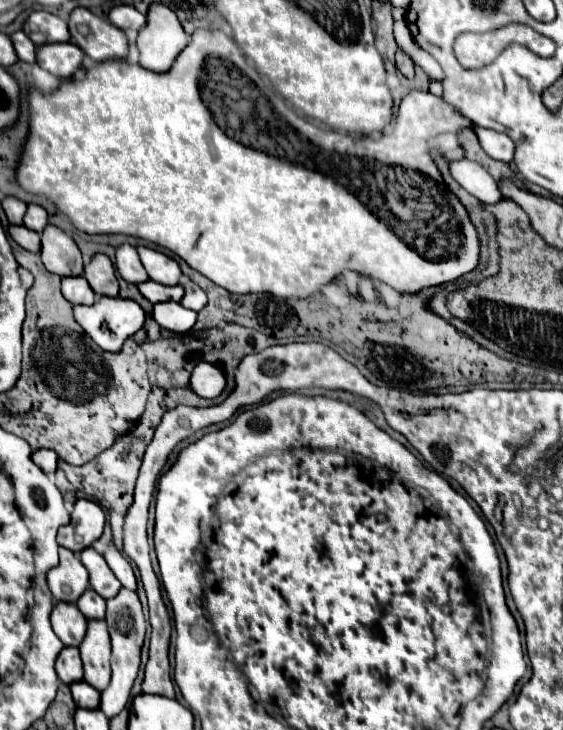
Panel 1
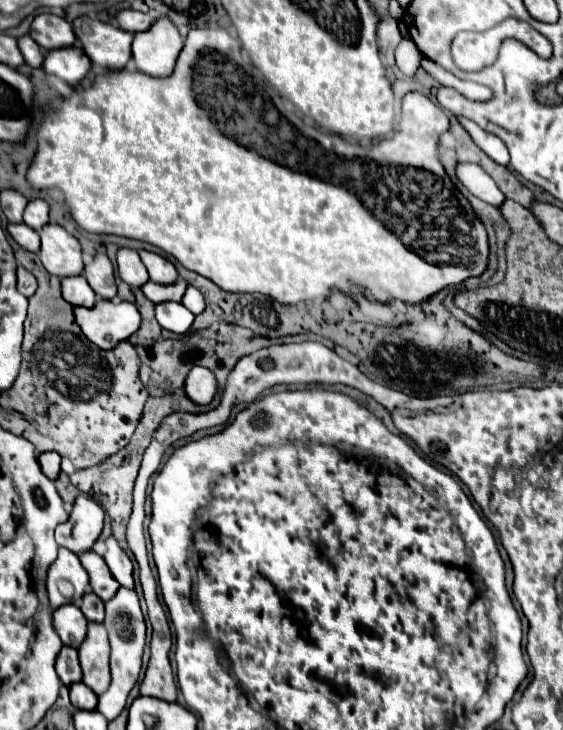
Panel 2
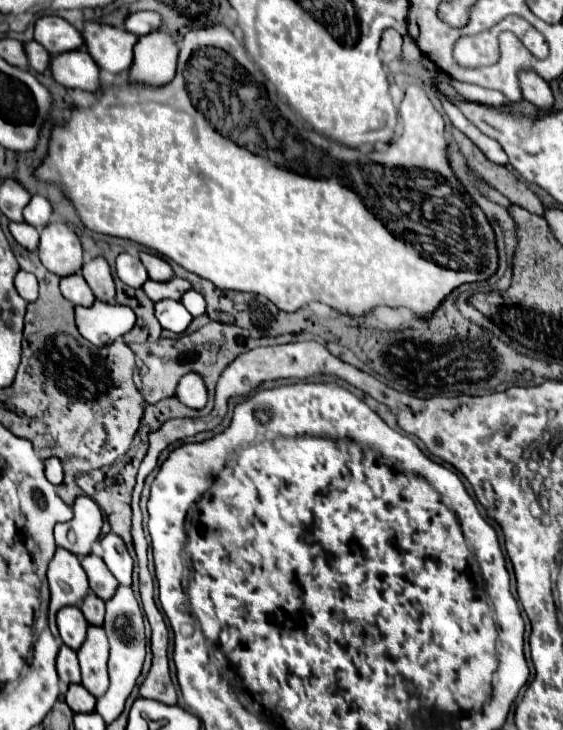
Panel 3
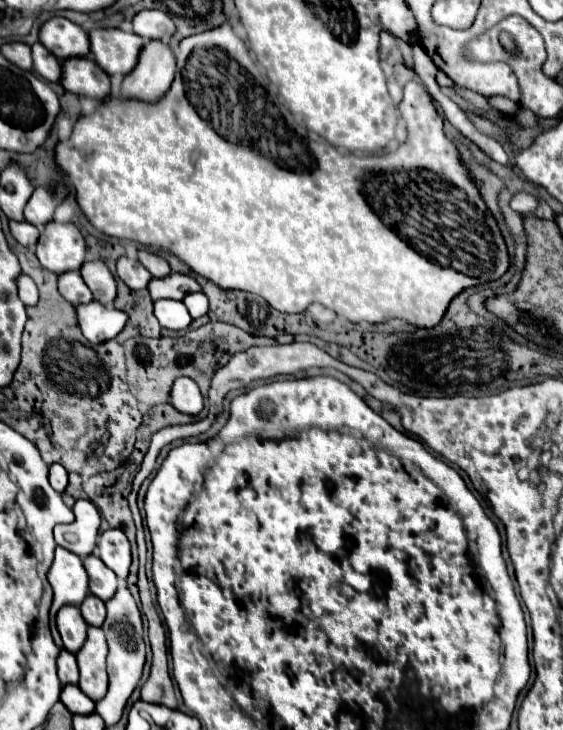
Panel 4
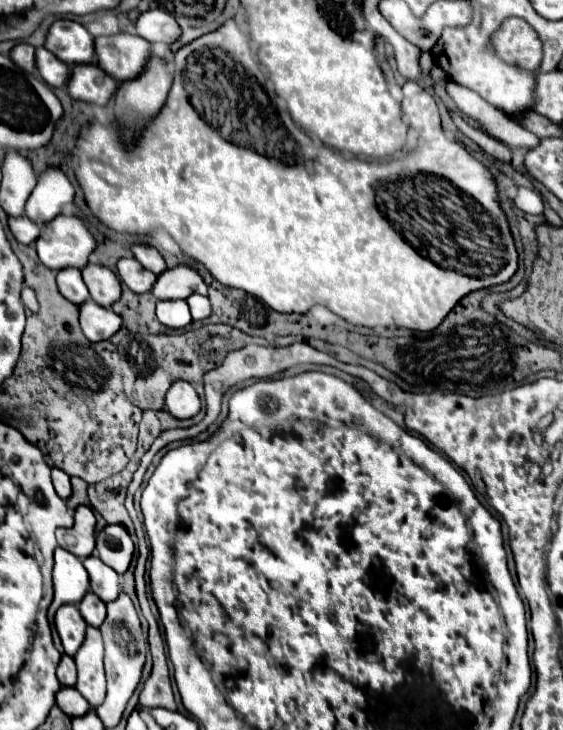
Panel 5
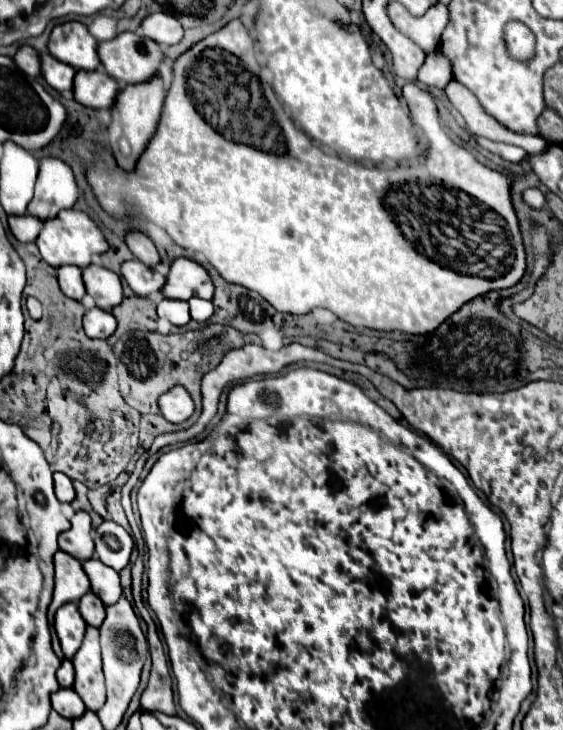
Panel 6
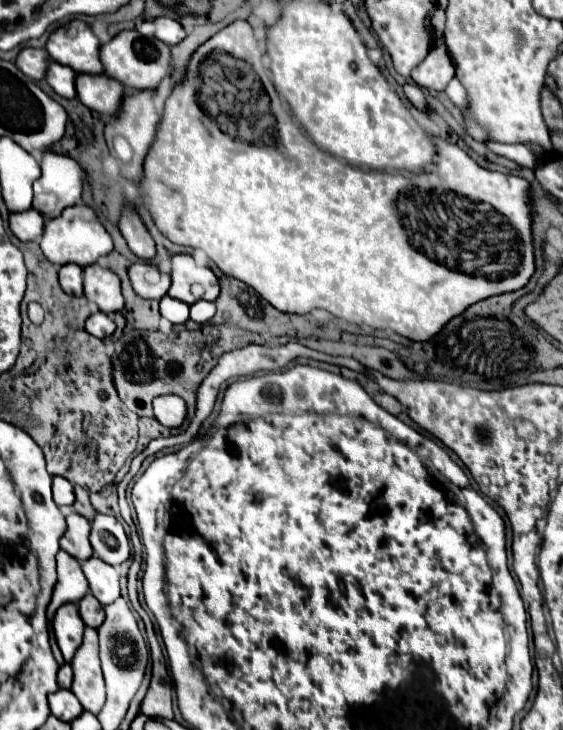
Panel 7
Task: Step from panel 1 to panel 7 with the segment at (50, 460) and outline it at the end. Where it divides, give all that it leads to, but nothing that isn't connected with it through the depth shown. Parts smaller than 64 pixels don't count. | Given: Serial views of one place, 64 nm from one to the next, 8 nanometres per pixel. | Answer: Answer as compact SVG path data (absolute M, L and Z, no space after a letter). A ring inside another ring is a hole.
M56 476L52 480L52 492L54 492L54 500L58 506L70 506L74 502L74 486L62 478L62 476Z

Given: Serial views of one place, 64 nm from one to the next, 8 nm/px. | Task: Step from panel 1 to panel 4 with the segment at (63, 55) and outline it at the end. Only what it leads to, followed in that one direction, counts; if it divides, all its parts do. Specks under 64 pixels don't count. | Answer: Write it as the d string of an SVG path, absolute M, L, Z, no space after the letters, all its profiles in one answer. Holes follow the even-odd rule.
M66 58L62 60L60 84L74 94L84 94L92 98L106 98L110 94L108 74L98 68L90 58Z

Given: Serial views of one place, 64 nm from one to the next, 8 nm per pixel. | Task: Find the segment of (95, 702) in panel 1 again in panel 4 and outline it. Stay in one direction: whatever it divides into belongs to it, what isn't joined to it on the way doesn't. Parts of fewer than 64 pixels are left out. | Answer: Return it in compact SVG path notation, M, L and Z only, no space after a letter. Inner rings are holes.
M64 686L60 700L64 702L64 706L72 712L72 714L90 714L94 712L94 702L78 688L78 686Z

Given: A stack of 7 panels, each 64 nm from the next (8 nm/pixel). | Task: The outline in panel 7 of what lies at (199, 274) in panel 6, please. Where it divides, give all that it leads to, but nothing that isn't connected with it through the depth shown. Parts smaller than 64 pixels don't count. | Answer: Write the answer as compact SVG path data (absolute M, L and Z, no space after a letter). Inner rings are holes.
M176 254L172 258L172 286L168 296L194 304L196 300L216 300L220 286L214 272L206 266L196 264L188 254Z

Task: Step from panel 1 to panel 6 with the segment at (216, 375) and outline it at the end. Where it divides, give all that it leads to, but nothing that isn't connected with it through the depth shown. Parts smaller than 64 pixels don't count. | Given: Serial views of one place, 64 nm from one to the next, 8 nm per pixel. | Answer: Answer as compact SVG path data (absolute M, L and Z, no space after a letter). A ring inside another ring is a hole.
M174 386L170 392L166 392L164 396L160 396L158 400L160 406L160 414L170 420L170 422L184 422L192 416L194 412L194 400L190 396L190 392L184 386Z

